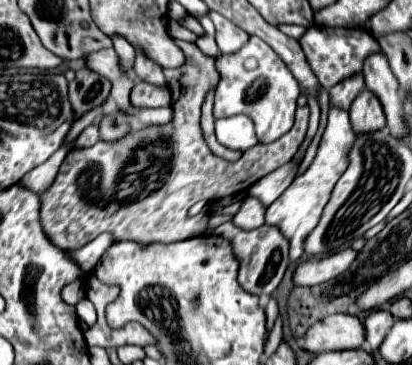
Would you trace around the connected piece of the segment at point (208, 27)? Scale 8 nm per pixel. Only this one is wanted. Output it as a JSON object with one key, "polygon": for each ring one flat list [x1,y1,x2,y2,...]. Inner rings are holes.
{"polygon":[[207,17,199,19,199,23,203,25,203,29,205,29,205,35,201,35,201,37,199,37,195,43,197,43,197,47,199,47,203,53,207,53,207,55,215,57,215,55,217,55,217,43,215,43,215,27,213,27,213,23,211,23]]}

